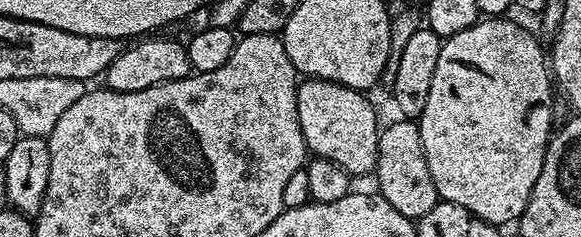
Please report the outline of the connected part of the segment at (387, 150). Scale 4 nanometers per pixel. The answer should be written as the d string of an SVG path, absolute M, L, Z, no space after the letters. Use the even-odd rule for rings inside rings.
M398 120L382 127L377 144L377 160L373 178L379 181L378 193L383 195L401 216L417 220L440 201L433 176L429 176L429 164L425 164L425 148L421 148L421 132L415 120Z

